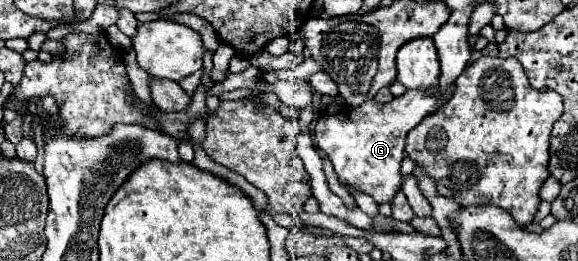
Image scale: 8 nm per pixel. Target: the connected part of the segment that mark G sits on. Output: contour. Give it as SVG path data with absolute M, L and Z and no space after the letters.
M406 90L406 94L394 98L388 104L366 100L356 108L344 106L336 114L320 112L314 128L316 144L332 160L338 182L346 190L354 188L358 192L364 192L372 196L376 204L392 202L402 182L400 164L406 156L406 136L414 126L420 124L424 116L430 114L436 100L438 94L428 96Z

